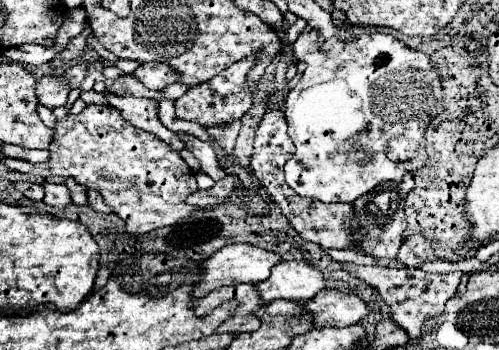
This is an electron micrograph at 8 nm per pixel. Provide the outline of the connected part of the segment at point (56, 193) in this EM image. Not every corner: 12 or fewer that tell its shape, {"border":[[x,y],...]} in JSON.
{"border":[[44,185],[44,203],[66,209],[72,203],[66,185]]}

